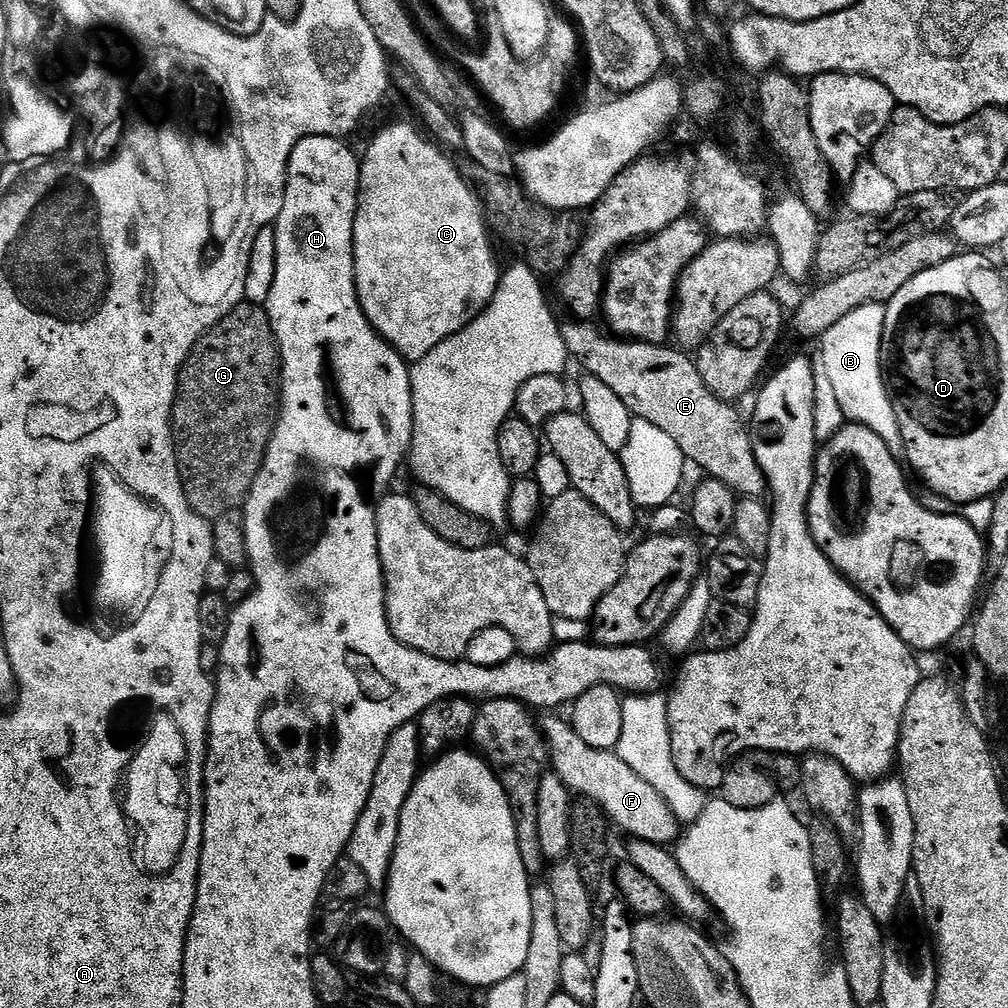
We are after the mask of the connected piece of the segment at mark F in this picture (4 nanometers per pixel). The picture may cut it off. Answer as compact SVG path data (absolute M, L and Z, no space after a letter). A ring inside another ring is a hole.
M560 714L541 715L538 723L548 744L551 771L556 773L571 793L592 800L608 815L615 827L617 824L622 831L629 832L629 837L665 846L675 845L679 841L682 825L666 798L662 798L662 794L658 794L658 790L654 790L646 778L634 774L634 770L622 762L617 752L589 746L579 736L578 730L574 730L571 719L564 717L563 720Z

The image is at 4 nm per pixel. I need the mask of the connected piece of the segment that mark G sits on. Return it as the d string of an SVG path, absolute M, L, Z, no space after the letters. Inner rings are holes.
M241 302L229 316L224 316L194 346L188 355L188 361L180 368L180 377L176 383L176 401L172 407L172 441L176 444L176 459L180 461L180 478L184 481L184 493L188 505L197 514L205 518L215 518L235 508L243 509L254 478L264 464L264 455L268 449L270 438L276 432L276 418L280 414L280 390L282 387L282 369L280 367L280 343L272 329L272 319L268 316L267 307L258 304Z

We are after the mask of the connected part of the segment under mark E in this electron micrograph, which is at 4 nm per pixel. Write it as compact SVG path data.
M571 322L572 324L564 324L560 329L562 338L566 342L566 350L569 357L573 361L576 360L585 369L583 370L587 375L598 378L599 381L604 382L607 386L610 386L611 390L614 390L615 394L626 404L629 410L632 412L633 417L638 420L645 420L651 422L652 425L658 426L658 430L663 430L669 438L674 438L674 442L678 442L678 450L682 450L685 461L697 464L698 467L704 471L705 477L717 480L718 482L726 482L726 486L730 486L730 490L736 492L737 497L743 498L745 496L759 496L763 497L768 492L768 480L764 476L762 466L758 464L758 458L754 452L754 446L752 445L752 434L749 425L740 417L739 407L733 406L727 400L719 400L715 394L709 390L706 386L706 382L702 382L702 374L698 374L698 366L695 359L687 351L681 350L679 347L665 346L664 344L647 344L641 340L629 340L627 338L617 338L615 335L609 334L603 327L595 328L595 323L592 322Z

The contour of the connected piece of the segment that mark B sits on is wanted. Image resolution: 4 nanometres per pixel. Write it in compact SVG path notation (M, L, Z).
M867 304L866 306L858 306L858 310L846 314L846 318L842 318L842 322L830 326L830 330L826 330L826 334L819 337L819 359L826 366L826 374L830 377L830 383L834 385L834 394L838 398L838 406L842 406L845 421L861 424L870 430L874 430L874 434L878 434L878 438L882 438L882 442L886 442L886 446L890 446L890 454L894 454L896 460L903 461L907 457L908 451L904 445L902 430L898 426L898 414L894 414L892 397L888 394L884 365L880 362L880 347L882 346L885 326L885 305Z

